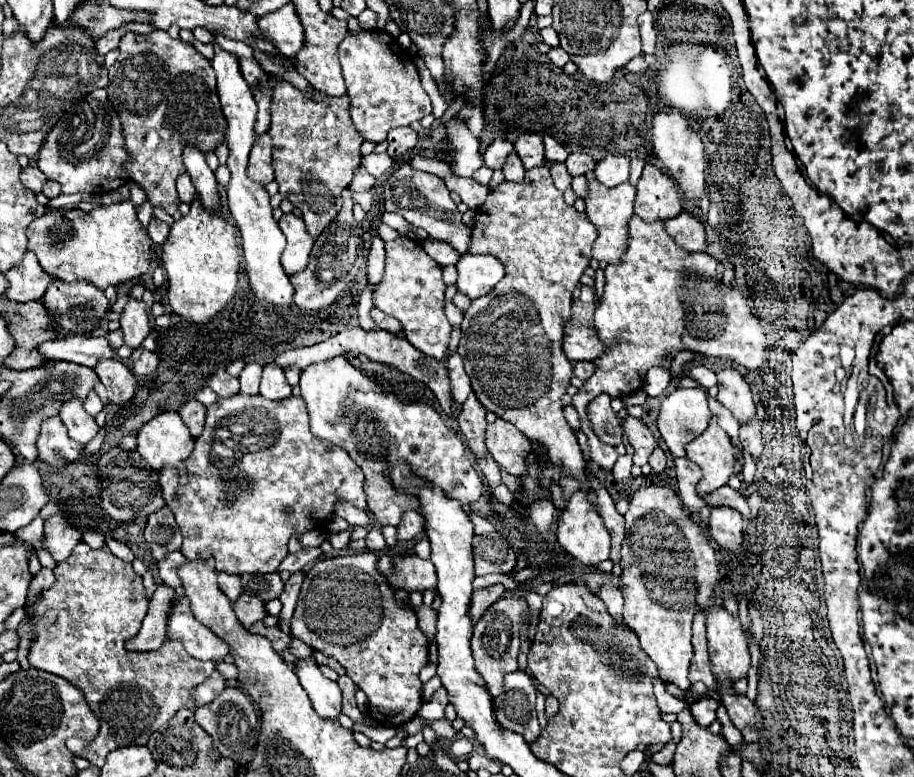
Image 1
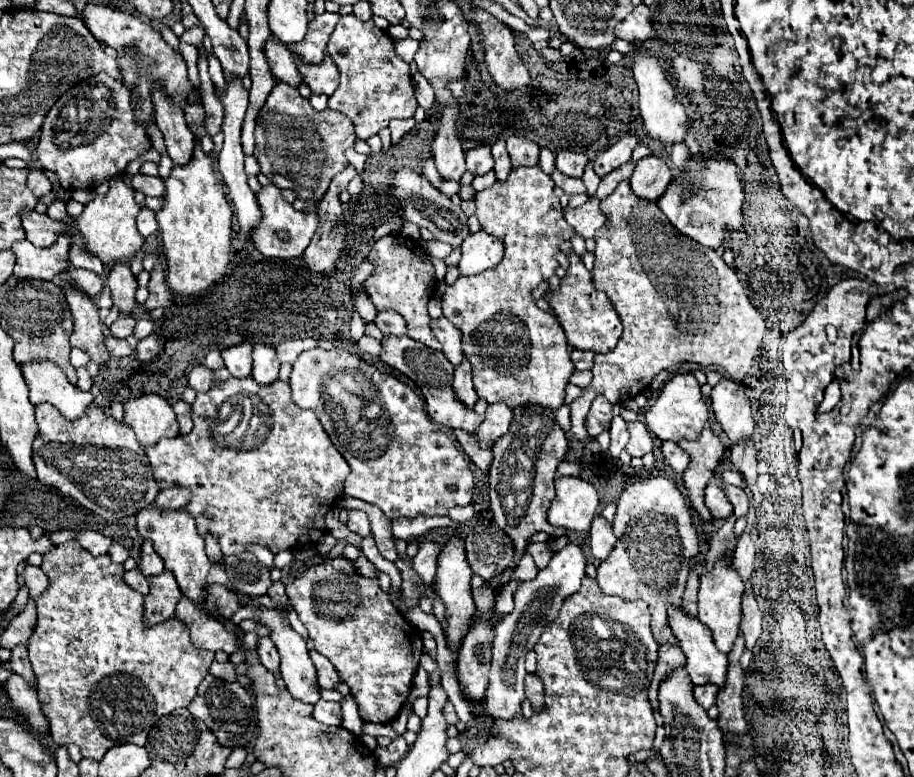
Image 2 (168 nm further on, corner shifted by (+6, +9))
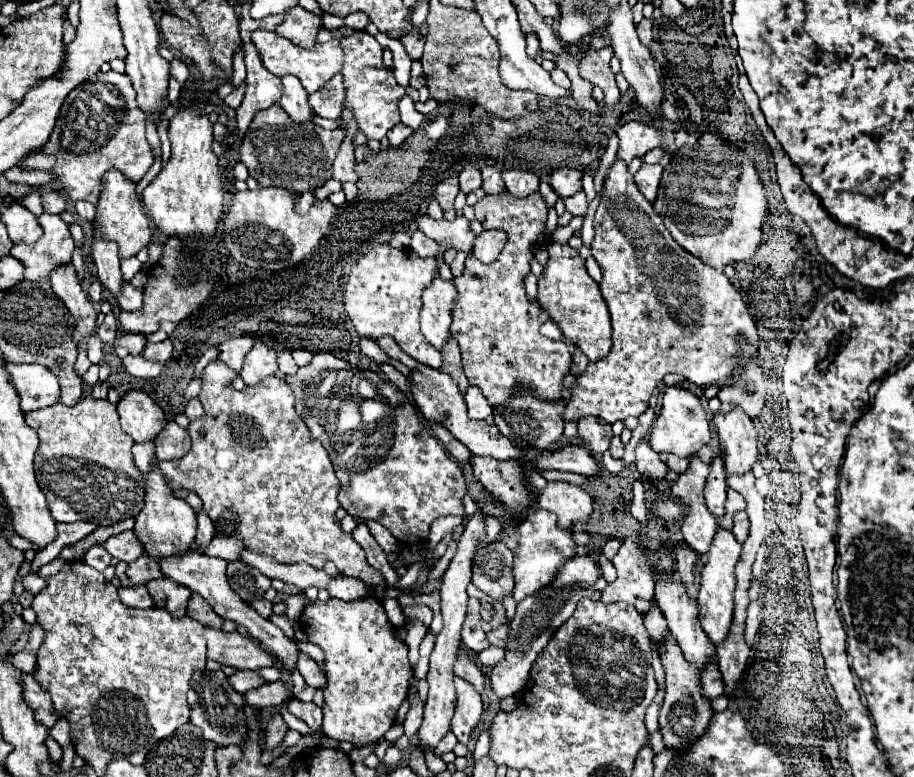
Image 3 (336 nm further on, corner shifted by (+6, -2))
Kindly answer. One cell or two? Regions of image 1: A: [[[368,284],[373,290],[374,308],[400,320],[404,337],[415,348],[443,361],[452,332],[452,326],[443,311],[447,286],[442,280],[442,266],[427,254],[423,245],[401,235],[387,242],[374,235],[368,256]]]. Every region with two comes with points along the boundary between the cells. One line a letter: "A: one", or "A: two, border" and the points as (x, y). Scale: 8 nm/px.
A: two, border (385, 242), (383, 272), (380, 282), (374, 291)

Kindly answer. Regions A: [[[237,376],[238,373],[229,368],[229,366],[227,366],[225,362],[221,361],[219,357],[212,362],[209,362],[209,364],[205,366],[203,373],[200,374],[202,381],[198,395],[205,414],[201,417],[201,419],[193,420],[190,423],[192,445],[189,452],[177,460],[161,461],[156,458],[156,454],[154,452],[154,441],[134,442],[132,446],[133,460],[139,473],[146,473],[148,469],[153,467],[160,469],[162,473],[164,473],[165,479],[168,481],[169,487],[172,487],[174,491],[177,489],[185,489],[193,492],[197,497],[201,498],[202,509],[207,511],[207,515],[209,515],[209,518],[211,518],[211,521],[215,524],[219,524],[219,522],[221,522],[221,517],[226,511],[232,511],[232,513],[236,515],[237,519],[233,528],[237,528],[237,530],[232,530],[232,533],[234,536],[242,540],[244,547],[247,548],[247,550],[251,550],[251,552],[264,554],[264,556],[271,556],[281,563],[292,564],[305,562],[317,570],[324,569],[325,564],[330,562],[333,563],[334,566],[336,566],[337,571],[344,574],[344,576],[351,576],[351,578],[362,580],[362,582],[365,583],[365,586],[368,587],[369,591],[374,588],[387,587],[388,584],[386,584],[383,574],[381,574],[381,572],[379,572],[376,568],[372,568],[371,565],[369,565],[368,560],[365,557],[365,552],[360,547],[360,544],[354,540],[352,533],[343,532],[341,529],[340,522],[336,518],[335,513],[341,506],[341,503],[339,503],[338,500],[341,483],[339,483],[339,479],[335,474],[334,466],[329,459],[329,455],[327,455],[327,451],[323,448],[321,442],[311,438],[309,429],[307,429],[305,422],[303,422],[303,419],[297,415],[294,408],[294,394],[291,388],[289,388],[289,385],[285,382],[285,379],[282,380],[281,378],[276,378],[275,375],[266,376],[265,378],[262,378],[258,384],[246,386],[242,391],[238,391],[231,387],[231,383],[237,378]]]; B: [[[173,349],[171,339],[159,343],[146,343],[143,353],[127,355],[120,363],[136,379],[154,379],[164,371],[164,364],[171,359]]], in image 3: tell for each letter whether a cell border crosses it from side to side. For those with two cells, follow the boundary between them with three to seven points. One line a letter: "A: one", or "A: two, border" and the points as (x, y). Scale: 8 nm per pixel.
A: one
B: two, border (141, 353), (148, 359), (153, 359), (163, 364)

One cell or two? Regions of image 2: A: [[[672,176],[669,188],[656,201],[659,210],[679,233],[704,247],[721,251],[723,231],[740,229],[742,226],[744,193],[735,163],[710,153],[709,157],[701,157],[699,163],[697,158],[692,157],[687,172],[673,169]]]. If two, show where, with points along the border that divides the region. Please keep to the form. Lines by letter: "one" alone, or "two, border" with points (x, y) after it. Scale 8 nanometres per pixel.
A: one

